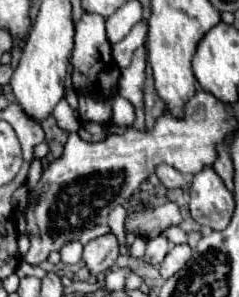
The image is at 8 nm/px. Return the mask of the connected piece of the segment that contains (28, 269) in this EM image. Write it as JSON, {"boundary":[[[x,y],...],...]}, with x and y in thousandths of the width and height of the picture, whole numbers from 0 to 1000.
{"boundary":[[[84,879],[79,896],[71,899],[67,923],[92,939],[109,929],[146,929],[167,939],[188,933],[197,916],[163,896],[130,896],[113,889],[105,879]]]}

